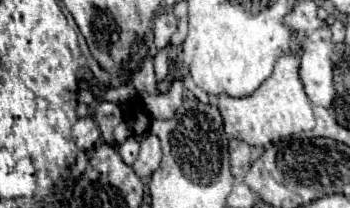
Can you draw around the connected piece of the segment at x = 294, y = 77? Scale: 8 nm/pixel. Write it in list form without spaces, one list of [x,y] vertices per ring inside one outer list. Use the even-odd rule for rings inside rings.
[[[288,54],[278,58],[272,76],[262,82],[262,86],[248,98],[230,98],[226,94],[218,96],[218,108],[224,118],[224,130],[228,138],[246,140],[250,146],[266,146],[268,142],[278,143],[284,140],[310,140],[304,132],[314,128],[312,104],[304,92],[300,74],[300,58]]]

